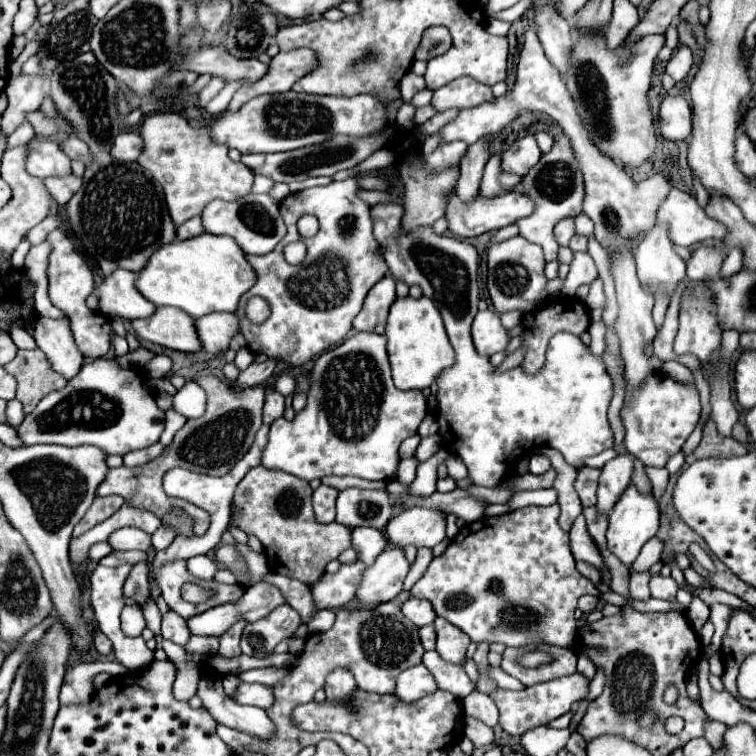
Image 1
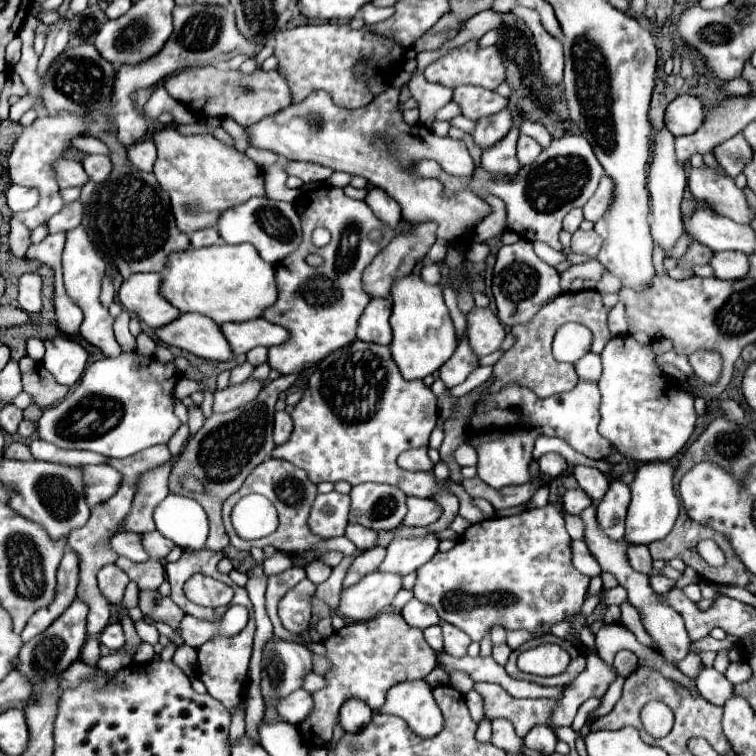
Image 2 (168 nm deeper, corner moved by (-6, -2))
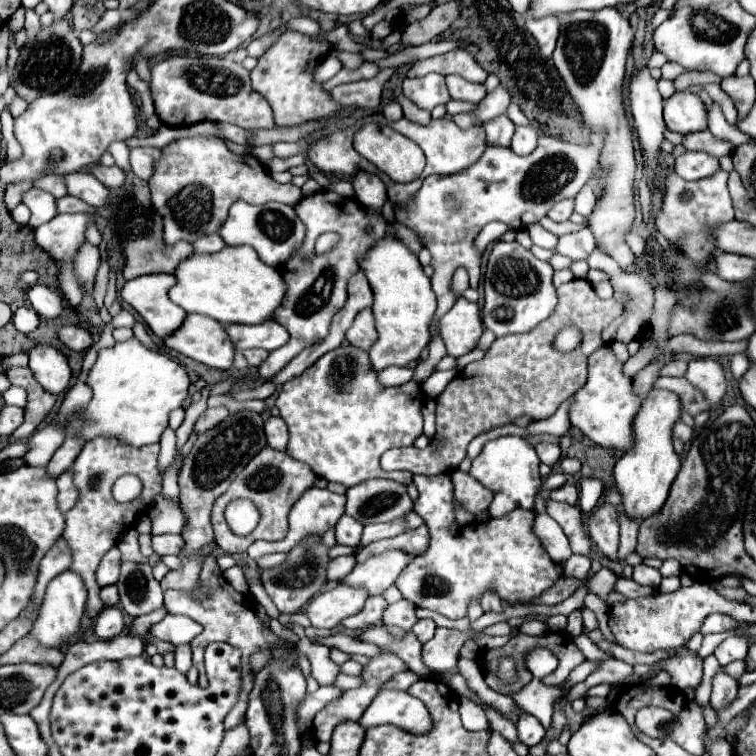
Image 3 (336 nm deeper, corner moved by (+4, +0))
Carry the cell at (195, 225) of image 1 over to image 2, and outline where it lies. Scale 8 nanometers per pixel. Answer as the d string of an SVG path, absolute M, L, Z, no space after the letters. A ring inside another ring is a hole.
M213 226L201 228L201 230L197 230L197 232L191 234L191 246L193 246L193 248L211 246L211 244L217 244L217 242L221 242L221 238L219 238L217 228L213 228Z

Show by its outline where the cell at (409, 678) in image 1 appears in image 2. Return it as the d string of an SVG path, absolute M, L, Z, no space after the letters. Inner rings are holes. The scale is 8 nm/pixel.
M423 678L395 684L387 692L387 702L383 704L381 710L403 718L409 724L409 728L419 736L435 736L441 730L441 712L439 712L439 706L435 704L435 698L433 698L433 686L429 686Z

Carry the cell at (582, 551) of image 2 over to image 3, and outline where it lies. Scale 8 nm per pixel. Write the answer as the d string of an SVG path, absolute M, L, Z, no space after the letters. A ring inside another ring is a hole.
M539 512L533 522L533 532L541 540L543 548L547 550L553 562L563 564L565 560L569 560L571 556L569 540L565 538L565 532L561 530L561 526L553 522L553 518L549 518L545 512Z

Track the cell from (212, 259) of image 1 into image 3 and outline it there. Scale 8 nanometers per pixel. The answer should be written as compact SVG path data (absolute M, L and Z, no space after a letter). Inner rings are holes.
M227 246L219 254L193 254L183 260L175 272L177 284L169 290L175 304L189 314L205 314L213 320L227 324L261 324L273 318L277 306L285 296L285 280L273 266L261 262L251 246L231 248Z

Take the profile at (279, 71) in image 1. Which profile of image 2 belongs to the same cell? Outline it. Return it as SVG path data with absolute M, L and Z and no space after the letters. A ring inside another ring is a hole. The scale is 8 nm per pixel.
M215 66L187 68L165 78L163 86L171 98L189 106L199 118L231 116L241 126L255 124L259 122L259 118L269 116L271 112L279 112L287 108L287 104L291 104L291 90L285 74L279 68L271 72L253 72L247 76L239 74L237 70L219 70Z

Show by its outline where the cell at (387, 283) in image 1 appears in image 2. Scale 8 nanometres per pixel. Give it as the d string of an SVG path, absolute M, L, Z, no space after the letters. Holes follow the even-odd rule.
M371 298L369 306L365 308L363 316L359 318L357 338L363 342L375 342L375 344L389 344L391 342L391 316L393 300L387 298Z

